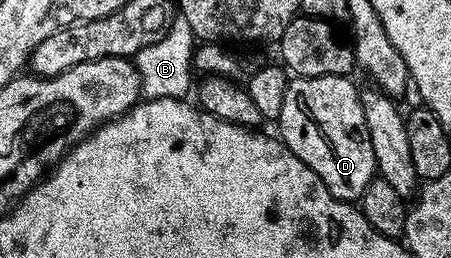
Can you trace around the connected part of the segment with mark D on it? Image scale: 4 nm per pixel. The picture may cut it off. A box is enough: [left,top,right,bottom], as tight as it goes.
[278,76,377,202]

